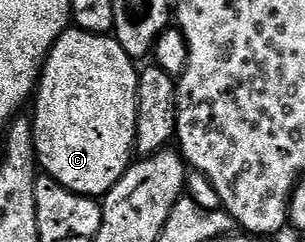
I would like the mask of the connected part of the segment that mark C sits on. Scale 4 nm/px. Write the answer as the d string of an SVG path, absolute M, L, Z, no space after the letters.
M68 28L47 53L33 95L35 114L31 118L31 131L38 169L69 192L99 200L111 191L117 180L121 180L136 153L139 70L114 36L107 35L106 38L91 32L87 28Z

